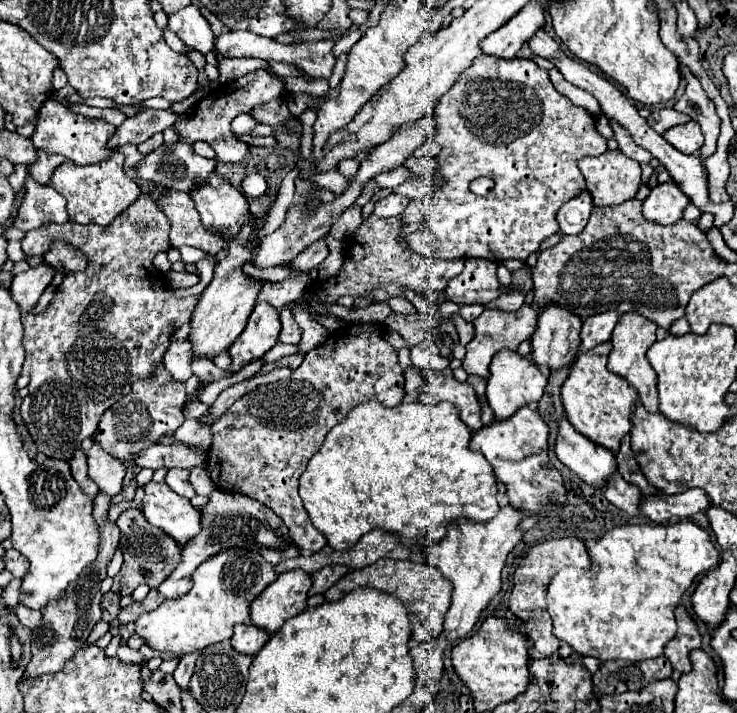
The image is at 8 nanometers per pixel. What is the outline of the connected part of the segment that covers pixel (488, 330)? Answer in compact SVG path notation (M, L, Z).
M524 304L518 312L502 312L502 310L484 310L476 320L474 320L474 338L466 344L466 356L462 360L462 368L470 374L470 376L480 376L480 378L488 378L490 376L490 360L502 350L516 350L518 344L526 338L530 338L536 330L536 320L538 320L538 312L532 310L532 306Z

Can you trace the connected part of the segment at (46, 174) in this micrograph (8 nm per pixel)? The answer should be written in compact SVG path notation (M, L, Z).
M38 152L40 158L30 166L30 174L36 182L40 184L50 184L50 176L52 172L66 160L64 156L54 156L54 154L46 154L46 152Z

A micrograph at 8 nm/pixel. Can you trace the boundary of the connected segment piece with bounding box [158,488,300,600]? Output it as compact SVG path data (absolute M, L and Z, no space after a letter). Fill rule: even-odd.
M216 488L210 494L210 502L208 506L202 510L202 532L186 544L186 548L182 550L182 562L178 564L178 568L158 586L158 592L166 598L166 600L176 600L180 596L184 596L190 588L190 574L196 570L196 566L200 562L204 562L208 556L212 556L214 552L222 550L222 548L230 548L230 546L244 546L244 548L252 548L258 550L264 560L268 560L270 564L278 564L284 558L296 558L300 554L298 546L290 540L288 536L288 528L282 524L282 518L276 516L272 512L272 508L266 508L264 504L260 504L258 500L246 498L242 494L234 494L234 492L226 492L222 488ZM260 528L270 528L274 530L280 538L282 538L282 548L268 548L268 546L260 546L256 542L256 534Z

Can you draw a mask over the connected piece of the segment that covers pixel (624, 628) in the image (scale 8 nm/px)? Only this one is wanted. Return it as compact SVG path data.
M680 520L676 524L628 524L606 532L590 550L592 568L588 574L575 568L567 568L568 576L554 576L546 602L548 614L554 622L554 634L570 644L582 656L594 656L604 660L630 660L640 662L646 658L656 658L662 654L670 636L676 634L674 608L678 606L682 594L690 588L692 580L708 572L720 562L720 554L708 540L708 532L690 520Z

